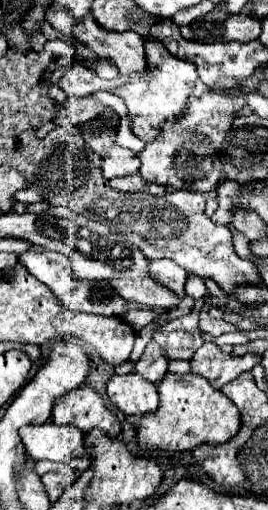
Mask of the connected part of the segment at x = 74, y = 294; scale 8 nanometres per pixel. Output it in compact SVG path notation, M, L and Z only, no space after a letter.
M23 252L19 256L19 260L25 264L25 268L41 284L45 284L55 294L59 304L67 306L69 310L103 314L103 316L111 316L111 318L123 318L127 314L127 300L121 298L111 286L107 286L107 282L99 282L99 280L97 282L81 282L79 278L75 278L75 274L71 274L73 270L71 270L69 258L65 254L59 254L59 252L43 252L43 254Z

